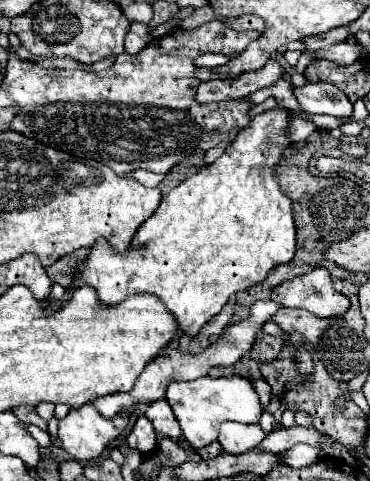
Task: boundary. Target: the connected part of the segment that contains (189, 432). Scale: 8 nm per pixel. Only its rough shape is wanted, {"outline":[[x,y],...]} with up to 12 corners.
{"outline":[[243,377],[171,381],[165,395],[193,449],[223,421],[259,423]]}

